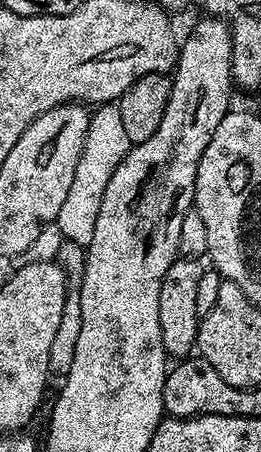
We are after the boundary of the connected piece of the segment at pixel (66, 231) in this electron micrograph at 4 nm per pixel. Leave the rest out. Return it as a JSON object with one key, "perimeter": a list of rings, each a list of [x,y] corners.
{"perimeter":[[[118,103],[98,105],[89,118],[85,146],[81,150],[81,158],[77,162],[73,182],[69,185],[69,195],[65,197],[65,202],[61,205],[61,214],[57,214],[55,219],[64,238],[57,263],[67,275],[65,310],[61,310],[61,322],[53,338],[53,347],[49,349],[51,372],[59,375],[59,378],[66,377],[69,366],[73,366],[73,354],[77,351],[77,337],[81,335],[81,294],[79,291],[87,261],[84,246],[93,242],[93,230],[97,227],[97,213],[101,210],[101,198],[105,194],[105,186],[109,186],[109,178],[113,178],[113,170],[121,166],[121,162],[131,148],[132,145],[125,134]]]}

